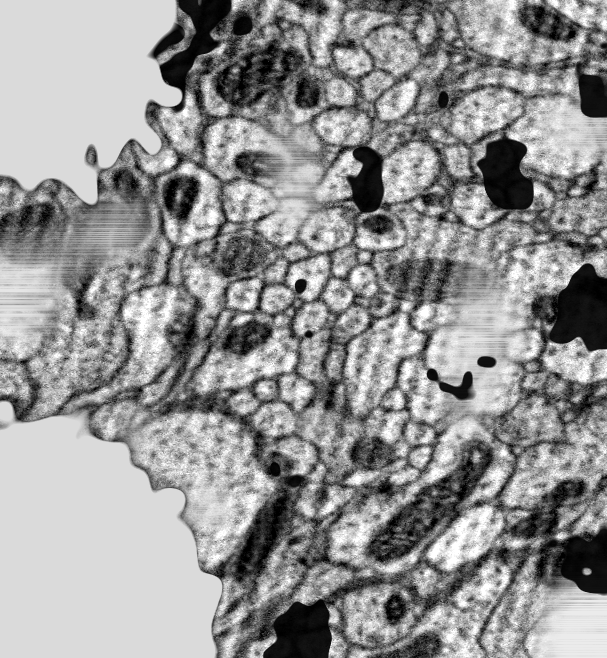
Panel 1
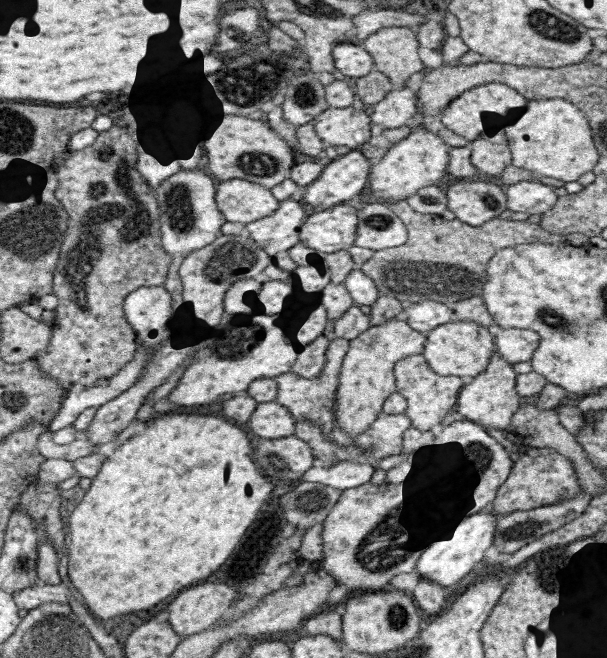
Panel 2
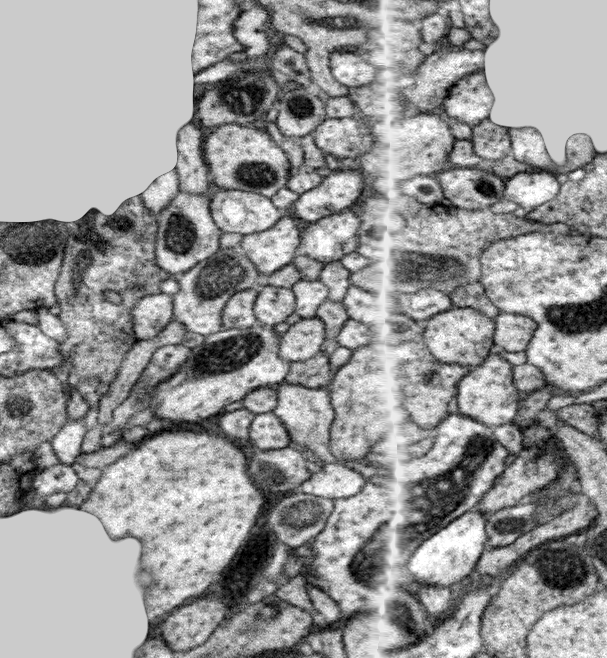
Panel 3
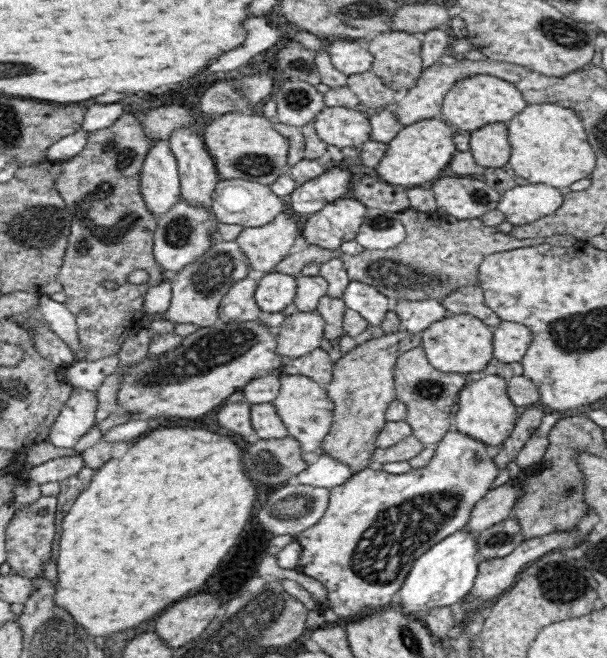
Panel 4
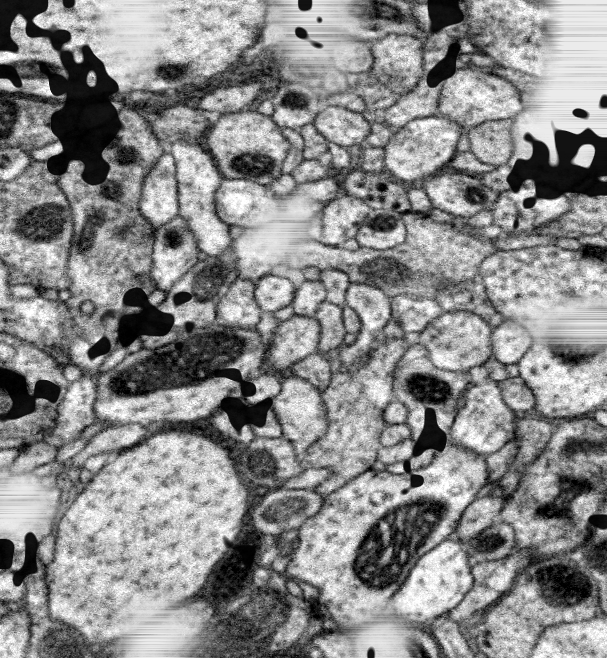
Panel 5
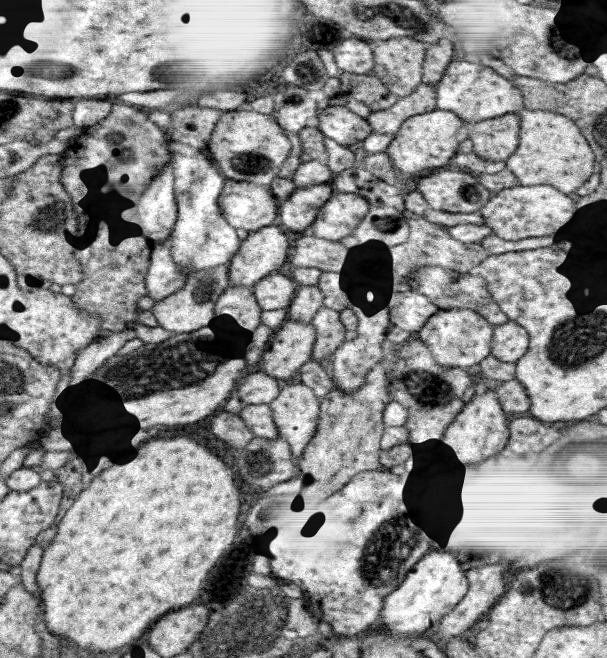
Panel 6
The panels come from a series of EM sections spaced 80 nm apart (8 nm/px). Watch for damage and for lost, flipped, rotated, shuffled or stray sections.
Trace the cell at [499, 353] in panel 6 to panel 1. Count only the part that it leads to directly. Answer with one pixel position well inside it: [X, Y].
[524, 347]

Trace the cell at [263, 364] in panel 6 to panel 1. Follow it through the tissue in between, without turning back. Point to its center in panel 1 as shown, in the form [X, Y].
[311, 318]

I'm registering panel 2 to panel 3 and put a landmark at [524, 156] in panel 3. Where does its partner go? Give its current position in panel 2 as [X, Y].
[523, 166]

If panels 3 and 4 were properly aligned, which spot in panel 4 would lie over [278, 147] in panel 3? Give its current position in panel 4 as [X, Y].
[279, 137]

